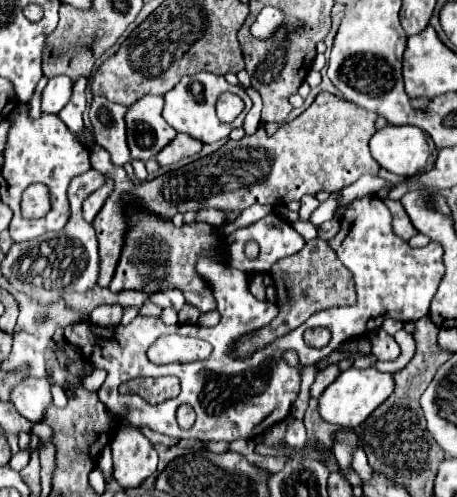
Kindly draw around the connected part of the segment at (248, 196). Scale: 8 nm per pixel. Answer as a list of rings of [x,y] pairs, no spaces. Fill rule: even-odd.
[[[322,91],[316,101],[294,121],[284,123],[274,137],[268,137],[260,127],[254,135],[246,135],[240,141],[228,141],[216,153],[202,157],[190,165],[184,165],[176,173],[166,173],[144,185],[134,185],[124,167],[116,167],[110,161],[110,155],[100,145],[90,147],[92,167],[102,175],[114,181],[114,191],[106,199],[102,211],[94,219],[94,229],[100,249],[100,277],[98,287],[108,287],[114,275],[114,269],[120,259],[120,249],[126,233],[126,215],[122,213],[122,195],[134,193],[142,199],[144,207],[152,213],[172,219],[176,211],[204,209],[214,207],[226,213],[232,213],[232,221],[254,203],[282,205],[290,201],[300,201],[302,195],[316,195],[318,191],[338,191],[346,185],[352,185],[362,175],[378,173],[378,163],[370,155],[368,141],[374,135],[376,113],[366,111],[350,101],[344,101],[332,93]]]

